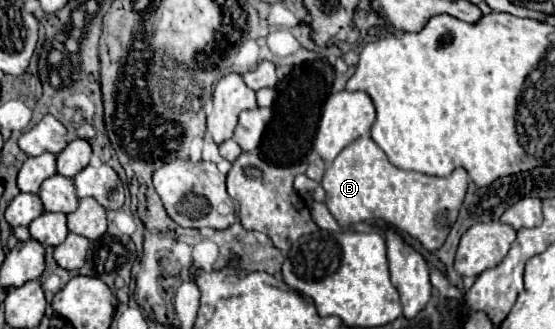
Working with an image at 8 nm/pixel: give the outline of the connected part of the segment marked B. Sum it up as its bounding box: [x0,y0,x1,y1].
[321,138,469,252]

